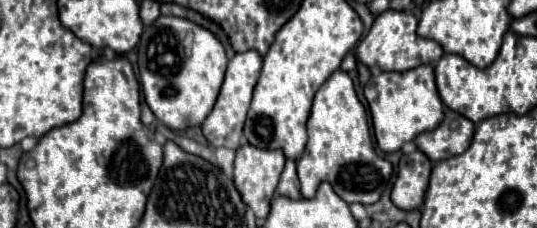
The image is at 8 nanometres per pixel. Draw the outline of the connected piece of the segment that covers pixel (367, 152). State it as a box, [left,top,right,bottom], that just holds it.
[296,71,392,203]

